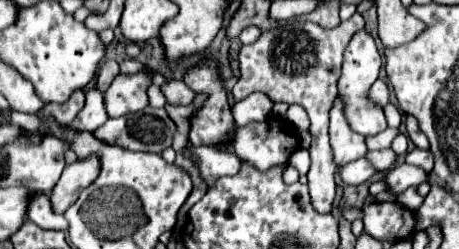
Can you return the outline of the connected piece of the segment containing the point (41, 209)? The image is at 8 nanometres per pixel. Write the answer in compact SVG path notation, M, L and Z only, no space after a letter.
M42 192L38 194L38 198L34 198L34 202L30 202L30 210L26 214L28 214L28 220L38 224L40 228L48 228L48 230L66 230L68 228L66 218L52 212L50 198Z

